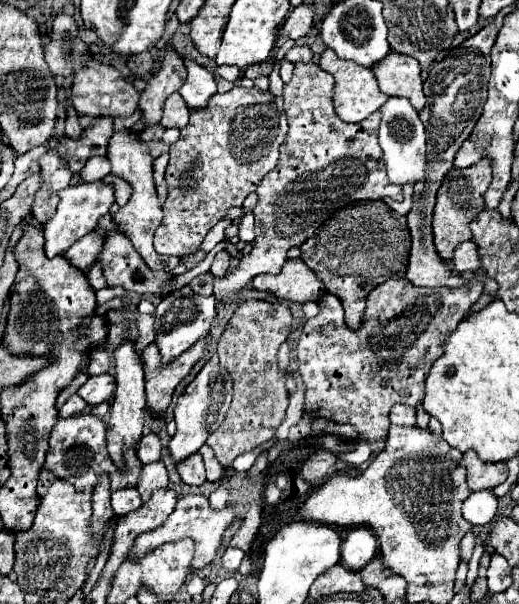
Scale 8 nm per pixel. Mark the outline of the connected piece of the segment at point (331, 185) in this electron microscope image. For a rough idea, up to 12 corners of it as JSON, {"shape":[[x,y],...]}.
{"shape":[[295,63],[289,133],[257,187],[255,247],[227,301],[277,275],[337,209],[391,197],[379,113],[345,123],[333,77]]}

